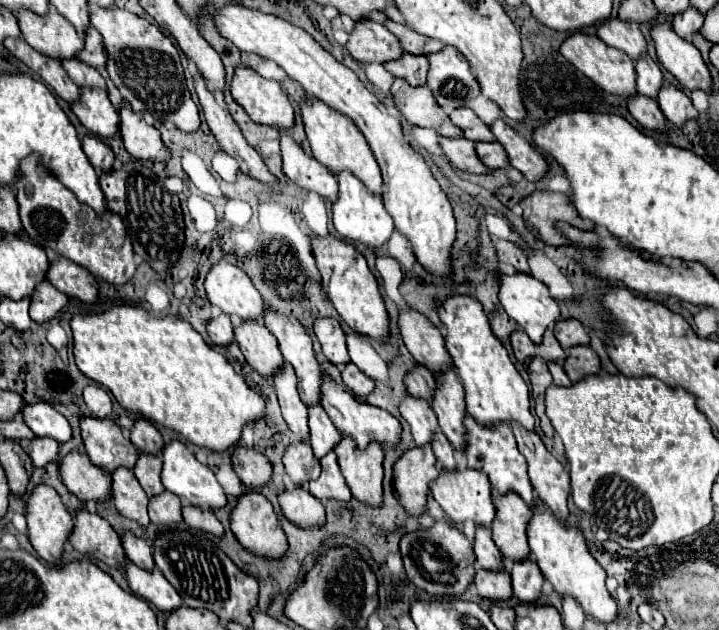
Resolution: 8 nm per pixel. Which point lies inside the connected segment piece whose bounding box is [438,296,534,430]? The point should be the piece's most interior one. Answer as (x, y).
(495, 393)

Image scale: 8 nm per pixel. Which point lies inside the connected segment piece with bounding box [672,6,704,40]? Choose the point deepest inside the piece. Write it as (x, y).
(688, 22)

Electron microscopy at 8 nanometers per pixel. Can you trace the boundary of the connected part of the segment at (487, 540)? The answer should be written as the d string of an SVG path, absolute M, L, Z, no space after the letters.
M476 528L476 542L474 542L474 554L480 568L490 572L504 570L504 556L494 544L490 536L490 528Z

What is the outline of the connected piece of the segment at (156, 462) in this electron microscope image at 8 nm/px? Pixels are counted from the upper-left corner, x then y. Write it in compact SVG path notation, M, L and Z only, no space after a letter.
M140 454L136 468L134 468L134 476L138 478L140 486L144 488L144 492L154 498L158 494L164 492L164 486L160 482L160 472L162 472L162 460L160 456L148 456L148 454Z

